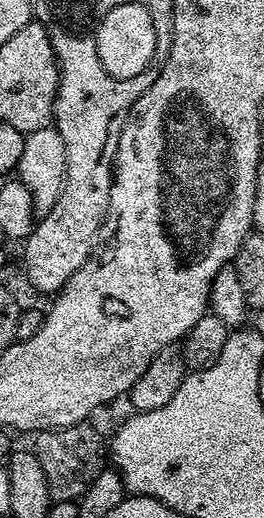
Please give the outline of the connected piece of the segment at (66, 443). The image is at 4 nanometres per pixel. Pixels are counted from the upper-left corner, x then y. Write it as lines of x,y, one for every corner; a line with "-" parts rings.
83,422
67,428
51,428
49,432
40,432
33,437
32,451
40,458
44,474
48,478
50,495
54,500
77,501
96,482
108,464
108,444
93,428
93,423

